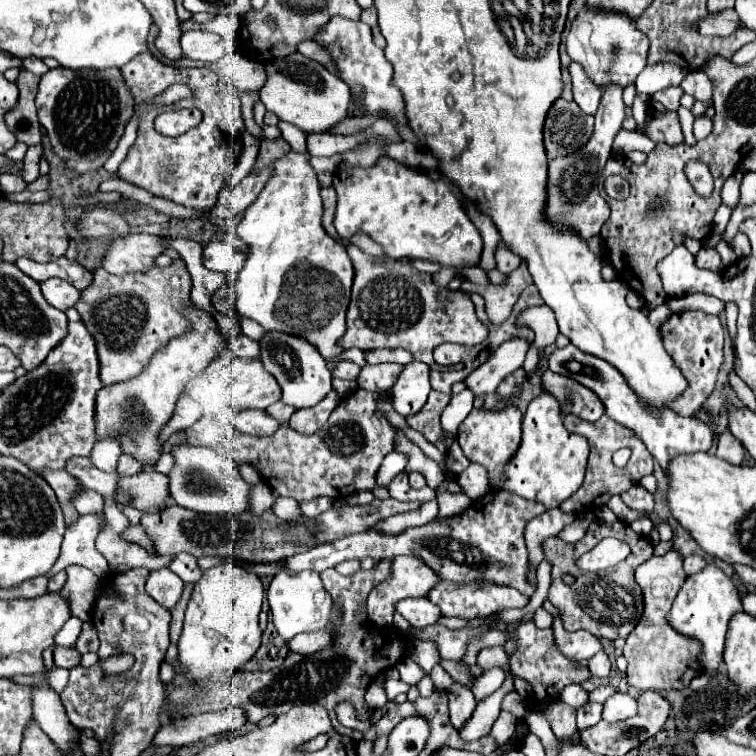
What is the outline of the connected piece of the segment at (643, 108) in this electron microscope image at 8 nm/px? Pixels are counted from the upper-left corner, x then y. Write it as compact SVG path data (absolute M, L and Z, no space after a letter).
M643 94L636 95L632 105L632 116L637 123L638 132L642 133L642 128L646 125L648 111L648 96Z

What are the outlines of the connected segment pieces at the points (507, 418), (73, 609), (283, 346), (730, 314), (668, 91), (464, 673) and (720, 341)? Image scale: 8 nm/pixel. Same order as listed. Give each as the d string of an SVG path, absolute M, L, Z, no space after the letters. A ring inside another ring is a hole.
M480 406L480 408L474 408L460 424L458 442L464 456L470 462L484 464L490 472L490 482L500 480L502 462L508 462L508 458L516 452L516 446L520 444L520 434L522 434L520 422L522 422L522 412L516 406L506 406L502 410L486 410L484 406Z
M70 566L70 568L66 568L66 572L68 572L68 580L58 594L66 596L70 614L86 622L86 620L90 620L92 606L96 600L94 596L96 596L98 576L84 566Z
M266 330L260 338L260 360L264 368L278 380L282 388L282 400L296 408L308 408L320 402L332 390L332 374L328 362L322 358L318 348L306 338L296 334L286 334L278 330Z
M726 302L726 324L730 330L730 337L732 342L732 350L734 355L734 334L736 334L736 316L738 316L738 306L736 302Z
M670 86L670 88L664 88L660 92L654 94L654 98L666 108L666 110L678 110L680 106L680 96L682 96L682 88L680 86Z
M442 660L440 662L444 666L444 670L450 672L450 676L454 678L454 682L460 682L460 684L466 684L470 680L470 672L466 668L462 668L458 662L452 662L452 660Z
M678 312L668 318L668 322L662 326L662 338L664 348L672 358L676 360L676 366L680 366L682 374L688 380L688 390L670 406L674 412L684 416L694 416L708 396L714 390L718 370L724 362L724 328L720 324L720 318L706 312ZM668 338L668 342L666 342Z

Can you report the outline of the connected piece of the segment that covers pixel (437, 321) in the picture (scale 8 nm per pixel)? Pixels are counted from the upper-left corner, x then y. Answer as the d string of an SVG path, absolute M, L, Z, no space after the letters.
M346 246L348 256L354 262L354 286L352 302L346 314L346 334L340 338L340 346L360 348L364 352L376 348L404 348L414 360L430 366L430 370L462 370L464 364L440 366L434 362L434 348L442 342L478 344L488 336L486 326L476 318L474 304L466 292L452 292L448 286L436 286L432 276L418 272L410 262L378 258L364 254L356 246Z

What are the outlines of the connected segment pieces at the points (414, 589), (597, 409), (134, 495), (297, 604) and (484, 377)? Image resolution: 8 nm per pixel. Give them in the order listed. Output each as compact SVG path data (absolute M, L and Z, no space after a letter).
M396 556L392 558L392 568L390 568L390 576L380 582L378 586L374 586L374 590L368 594L368 618L374 626L378 628L390 628L392 626L392 616L394 616L394 610L392 606L396 604L396 600L400 598L424 598L428 594L428 590L438 582L438 574L426 566L424 562L420 562L418 558L412 558L412 556Z
M546 370L542 374L542 388L560 402L560 410L564 416L574 414L588 422L596 422L604 414L600 398L572 378Z
M144 468L138 474L118 474L116 492L130 496L130 506L140 512L160 512L174 504L168 490L168 476L154 468Z
M302 570L302 572L278 572L266 592L270 612L272 612L272 622L278 630L278 634L288 642L300 632L312 632L320 630L320 626L326 626L328 614L330 614L330 604L332 598L324 590L320 574L314 570Z
M526 338L506 340L490 354L490 358L482 366L470 372L470 376L466 378L466 386L474 392L474 396L494 392L508 374L522 368L528 348L530 342Z

